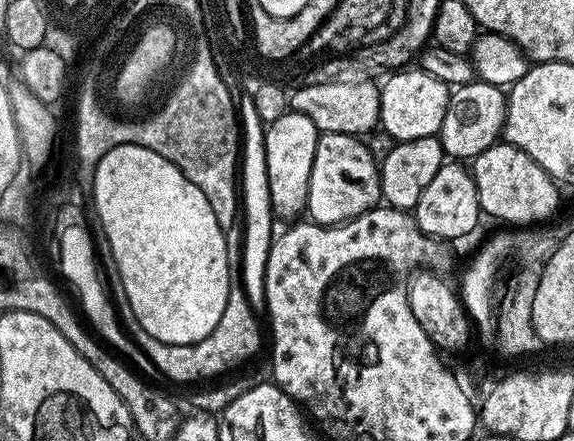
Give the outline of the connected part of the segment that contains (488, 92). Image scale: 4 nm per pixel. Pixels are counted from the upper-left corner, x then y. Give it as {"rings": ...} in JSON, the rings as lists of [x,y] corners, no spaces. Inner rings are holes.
{"rings":[[[479,81],[457,86],[449,94],[446,117],[442,117],[438,136],[445,156],[452,161],[471,161],[478,157],[478,153],[501,142],[507,108],[508,97],[501,88]]]}

